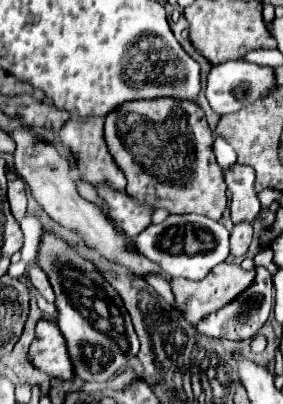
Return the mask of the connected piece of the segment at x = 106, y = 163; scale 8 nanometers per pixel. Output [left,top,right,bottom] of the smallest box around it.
[60,118,126,194]

